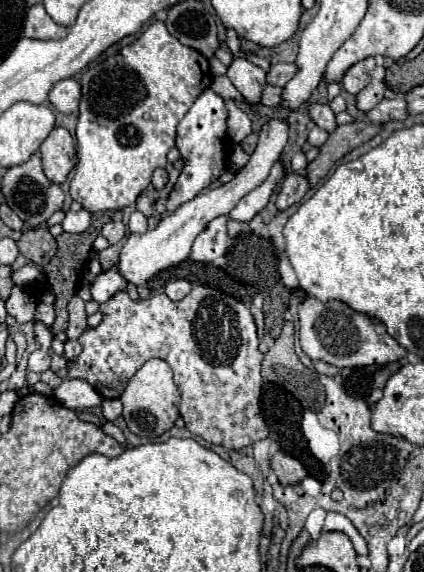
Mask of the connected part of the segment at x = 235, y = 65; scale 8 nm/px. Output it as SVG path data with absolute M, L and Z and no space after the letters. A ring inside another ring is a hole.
M234 59L226 75L248 103L252 105L260 103L266 85L266 73L260 67L256 67L248 59Z

